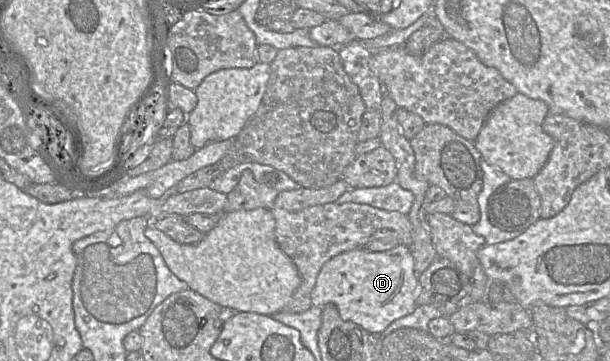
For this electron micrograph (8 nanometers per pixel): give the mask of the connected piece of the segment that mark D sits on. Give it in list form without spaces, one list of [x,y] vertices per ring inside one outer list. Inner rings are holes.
[[[400,244],[383,252],[358,248],[332,257],[318,273],[311,303],[316,307],[333,303],[343,320],[379,335],[394,320],[415,311],[418,293],[419,280],[414,270],[414,257],[408,246]]]

